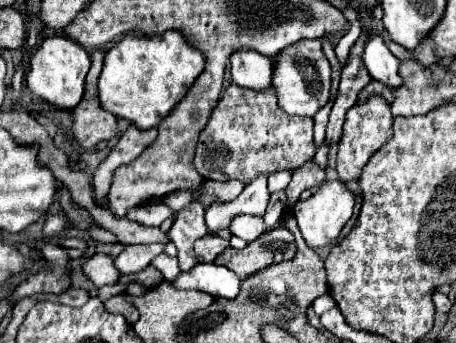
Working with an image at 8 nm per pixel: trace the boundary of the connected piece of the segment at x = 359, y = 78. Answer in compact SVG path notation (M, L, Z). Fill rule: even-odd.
M363 26L363 32L361 32L359 40L355 42L351 60L349 60L349 64L347 64L347 66L343 68L343 72L341 72L339 92L337 92L335 104L333 104L331 114L329 114L327 134L325 134L325 142L323 142L323 146L329 148L329 150L331 150L331 148L339 142L339 138L341 138L341 128L343 128L343 120L345 120L347 110L357 102L357 94L361 92L361 88L365 88L365 86L371 82L369 72L363 68L363 62L359 60L359 48L363 48L363 36L367 36L367 32L369 32L369 28Z

